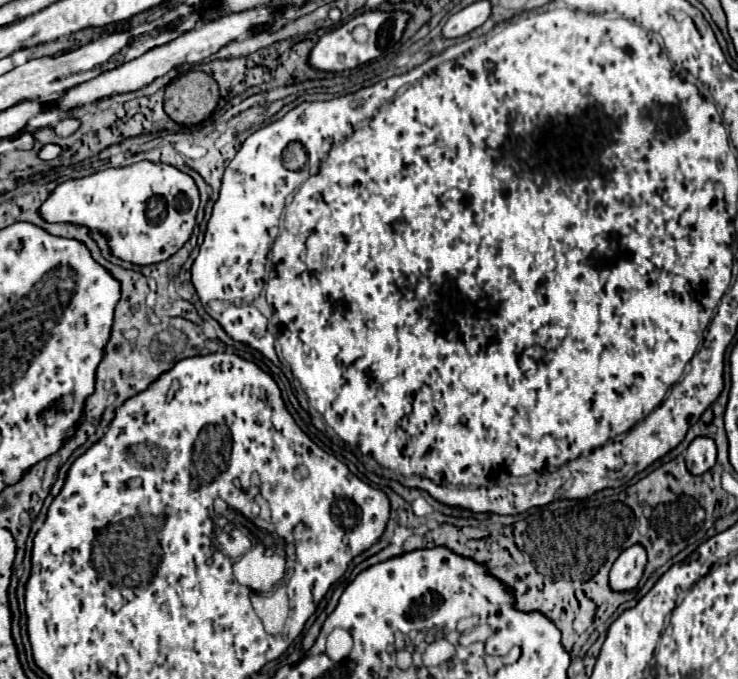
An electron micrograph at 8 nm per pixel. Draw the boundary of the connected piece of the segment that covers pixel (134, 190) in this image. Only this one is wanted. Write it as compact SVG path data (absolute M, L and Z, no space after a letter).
M139 161L129 167L105 169L83 179L69 179L65 183L59 183L49 195L49 199L41 205L39 213L49 223L67 221L85 225L89 229L99 229L101 233L109 235L109 247L113 255L135 265L151 265L169 259L185 245L185 241L193 233L197 209L199 209L199 189L187 173L165 163Z

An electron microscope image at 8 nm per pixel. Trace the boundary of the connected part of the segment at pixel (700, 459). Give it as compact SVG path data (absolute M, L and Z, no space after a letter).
M695 437L685 453L685 463L687 469L693 475L703 475L715 465L717 459L717 445L709 437Z

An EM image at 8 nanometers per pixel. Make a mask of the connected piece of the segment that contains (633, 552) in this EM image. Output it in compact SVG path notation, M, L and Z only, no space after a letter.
M631 545L629 549L625 549L613 563L609 575L611 589L615 591L633 589L643 575L645 563L647 563L647 551L643 549L643 545Z

